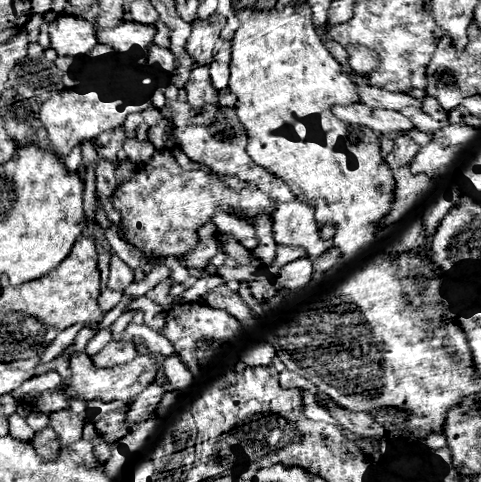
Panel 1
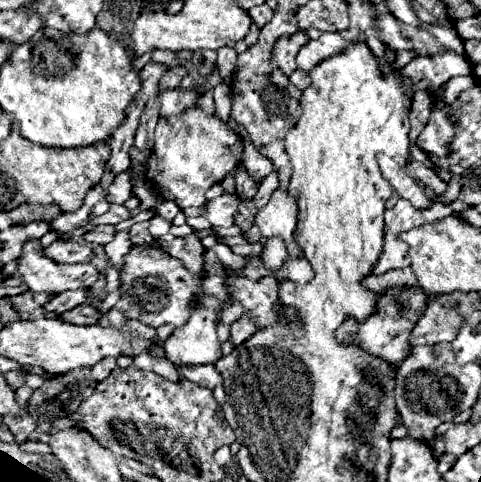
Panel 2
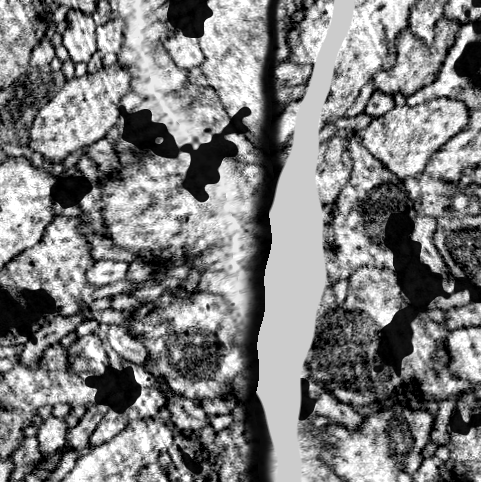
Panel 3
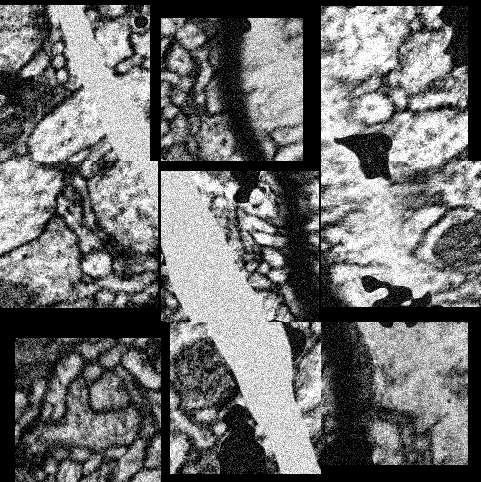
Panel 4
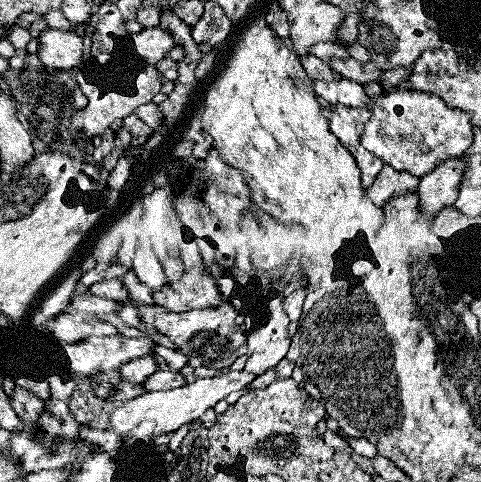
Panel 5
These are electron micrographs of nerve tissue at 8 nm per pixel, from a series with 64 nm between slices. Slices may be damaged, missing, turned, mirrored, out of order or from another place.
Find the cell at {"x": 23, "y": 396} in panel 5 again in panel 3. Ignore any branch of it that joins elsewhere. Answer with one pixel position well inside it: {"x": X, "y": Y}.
{"x": 27, "y": 458}

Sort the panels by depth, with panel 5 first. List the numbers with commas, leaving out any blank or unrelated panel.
5, 2, 1, 4, 3

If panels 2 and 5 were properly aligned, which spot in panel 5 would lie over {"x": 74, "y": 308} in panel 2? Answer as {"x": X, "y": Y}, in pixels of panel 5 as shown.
{"x": 146, "y": 380}

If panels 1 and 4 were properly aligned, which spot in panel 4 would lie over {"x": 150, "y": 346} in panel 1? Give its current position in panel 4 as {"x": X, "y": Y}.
{"x": 148, "y": 385}

